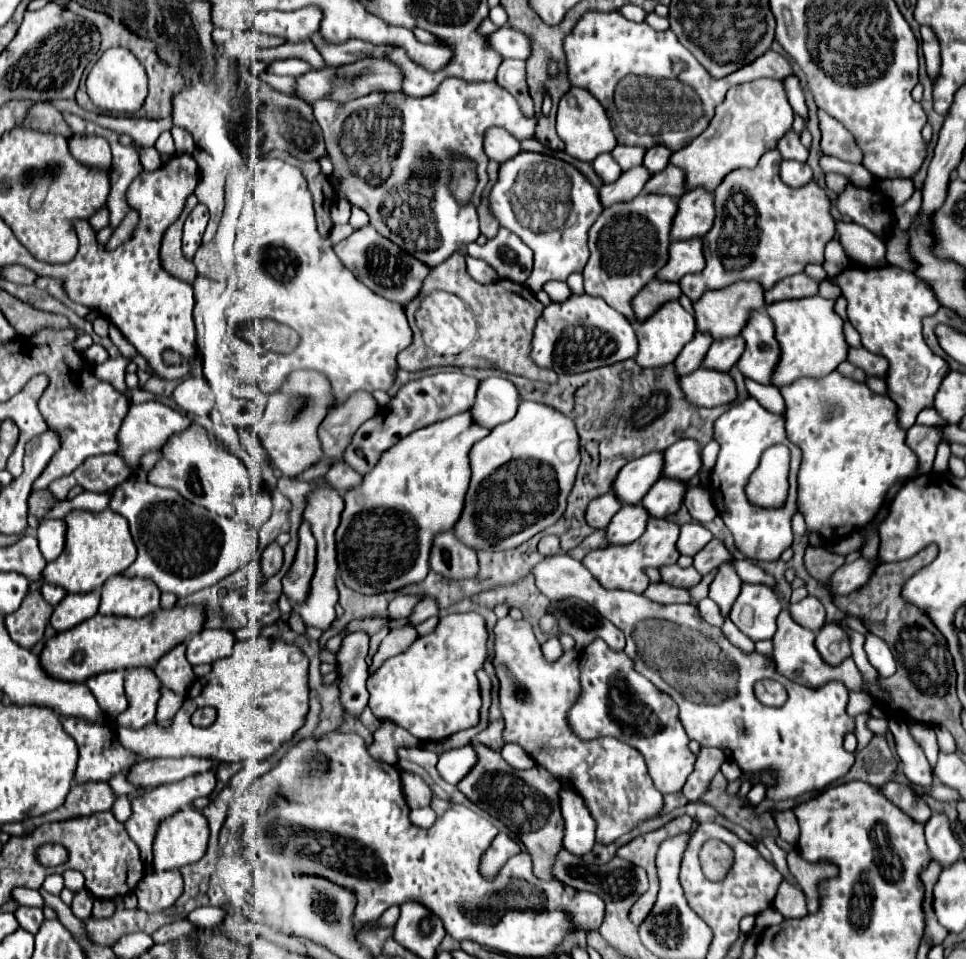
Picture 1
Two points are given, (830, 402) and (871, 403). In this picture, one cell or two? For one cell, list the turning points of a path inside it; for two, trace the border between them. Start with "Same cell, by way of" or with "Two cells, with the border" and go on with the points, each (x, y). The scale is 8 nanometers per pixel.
Same cell, by way of (851, 406)

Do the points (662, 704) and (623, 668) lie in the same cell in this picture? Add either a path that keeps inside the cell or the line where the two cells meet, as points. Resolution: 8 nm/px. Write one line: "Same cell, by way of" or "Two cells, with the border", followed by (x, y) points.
Same cell, by way of (652, 702), (625, 692)

